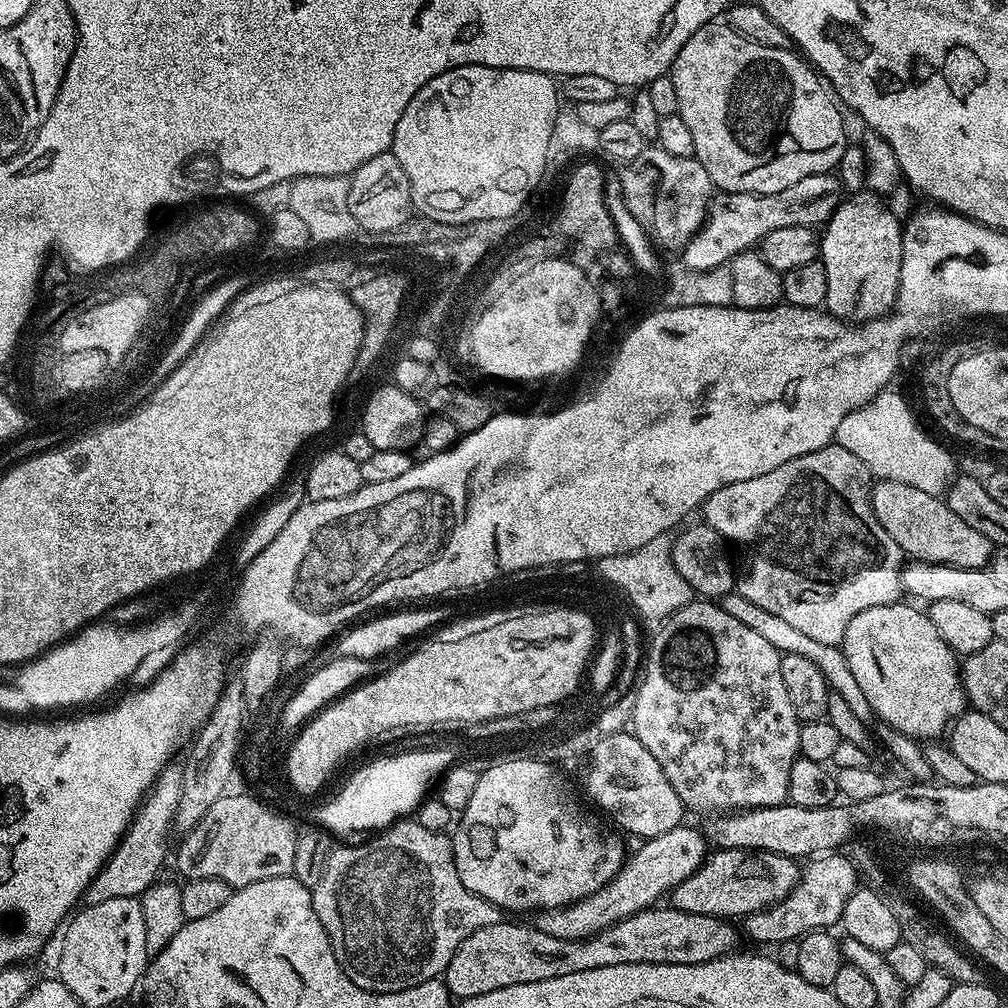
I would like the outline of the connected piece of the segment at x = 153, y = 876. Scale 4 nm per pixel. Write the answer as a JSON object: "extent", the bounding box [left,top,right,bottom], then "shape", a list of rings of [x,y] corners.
{"extent":[86,766,181,904],"shape":[[[169,766],[148,789],[136,809],[132,824],[124,831],[119,846],[113,850],[111,858],[104,863],[100,873],[92,879],[92,885],[86,893],[88,904],[106,902],[110,898],[139,898],[147,888],[157,882],[160,867],[164,864],[164,855],[168,852],[168,832],[173,831],[172,819],[178,810],[181,775],[179,767]]]}

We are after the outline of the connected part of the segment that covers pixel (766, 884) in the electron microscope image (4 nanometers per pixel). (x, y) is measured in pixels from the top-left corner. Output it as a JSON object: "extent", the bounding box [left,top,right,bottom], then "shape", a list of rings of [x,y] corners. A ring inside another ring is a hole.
{"extent":[670,848,801,918],"shape":[[[746,848],[713,851],[690,878],[678,882],[670,893],[671,907],[686,914],[706,914],[721,918],[743,918],[751,912],[785,900],[800,880],[801,865],[791,856],[757,852]],[[797,864],[797,865],[796,865]]]}

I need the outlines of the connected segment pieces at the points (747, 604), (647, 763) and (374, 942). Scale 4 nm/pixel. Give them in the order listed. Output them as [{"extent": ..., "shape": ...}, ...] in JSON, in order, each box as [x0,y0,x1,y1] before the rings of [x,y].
[{"extent":[718,590,872,718],"shape":[[[733,590],[728,595],[719,597],[718,603],[726,610],[726,614],[738,618],[738,622],[742,622],[745,626],[750,626],[750,630],[755,630],[762,638],[766,638],[766,642],[770,642],[770,646],[777,648],[780,653],[797,652],[802,654],[802,658],[810,658],[810,662],[814,662],[822,670],[829,689],[846,701],[846,706],[850,706],[852,713],[862,718],[872,716],[870,702],[866,702],[866,694],[862,694],[862,689],[854,679],[854,673],[850,671],[850,662],[846,662],[846,654],[841,645],[827,644],[809,638],[806,634],[802,634],[802,630],[789,626],[783,618],[778,618],[778,614],[770,614],[770,610],[762,610],[762,606],[754,606],[754,602],[750,602],[750,598],[746,598],[739,590]]]},{"extent":[584,730,686,838],"shape":[[[625,730],[612,733],[601,738],[592,745],[587,753],[588,773],[584,776],[584,788],[588,791],[588,796],[604,812],[609,812],[622,827],[628,832],[633,832],[639,838],[666,834],[666,830],[674,830],[681,827],[680,820],[686,815],[684,804],[674,794],[674,786],[670,786],[670,781],[666,779],[666,774],[662,774],[662,766],[658,766],[658,758],[638,742],[638,738],[631,731]]]},{"extent":[311,818,502,992],"shape":[[[401,818],[395,824],[368,839],[372,838],[373,840],[368,840],[365,844],[356,844],[353,848],[333,847],[330,862],[326,862],[326,874],[322,874],[322,878],[316,883],[315,888],[311,889],[312,905],[326,930],[328,941],[332,944],[332,949],[342,970],[350,978],[350,982],[354,982],[354,986],[371,992],[401,992],[427,980],[443,977],[455,952],[462,946],[462,942],[476,930],[500,922],[502,909],[486,898],[466,890],[466,886],[462,886],[462,878],[458,878],[456,864],[452,861],[452,841],[445,833],[426,830],[426,826],[422,826],[414,818]]]}]

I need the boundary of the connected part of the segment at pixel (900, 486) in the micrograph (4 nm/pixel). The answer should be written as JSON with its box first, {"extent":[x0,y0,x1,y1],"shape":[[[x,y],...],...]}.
{"extent":[870,480,992,568],"shape":[[[893,480],[873,483],[870,495],[878,522],[882,522],[886,534],[898,542],[905,557],[959,568],[984,568],[991,561],[992,541],[974,530],[974,526],[966,526],[966,522],[951,512],[940,496],[931,496],[926,490],[914,490],[914,486],[906,486],[906,482]]]}

